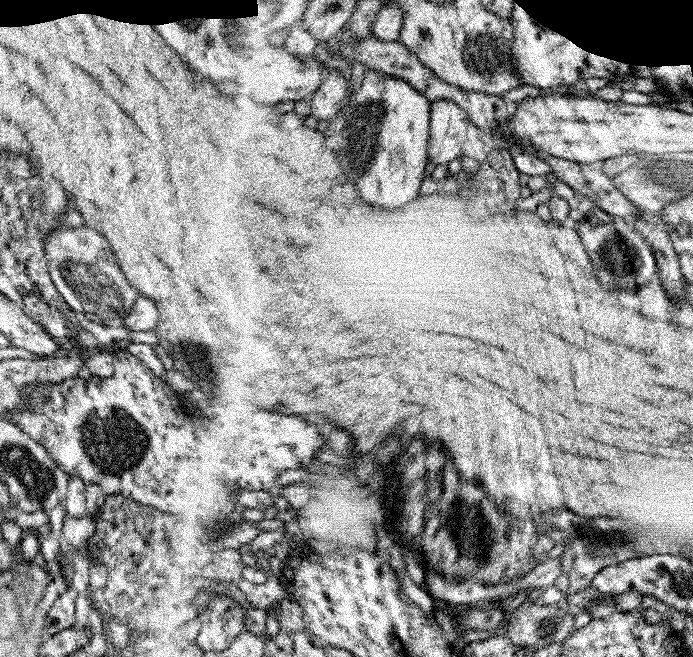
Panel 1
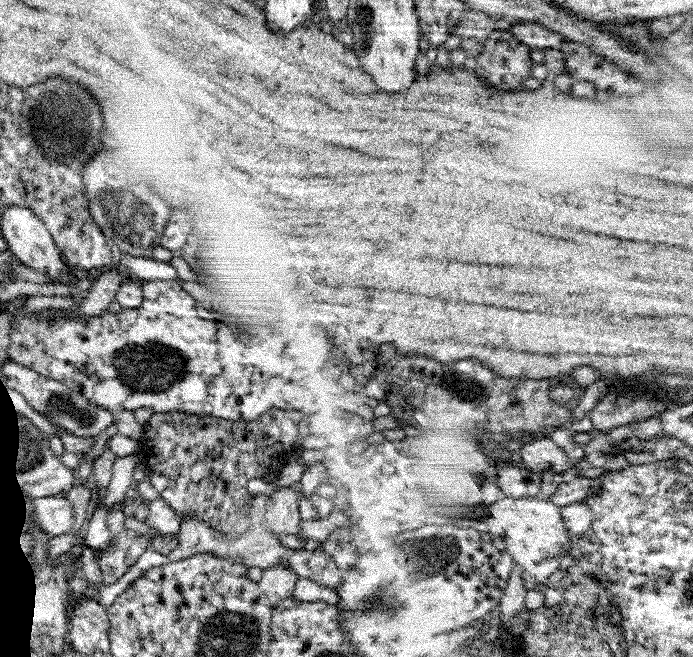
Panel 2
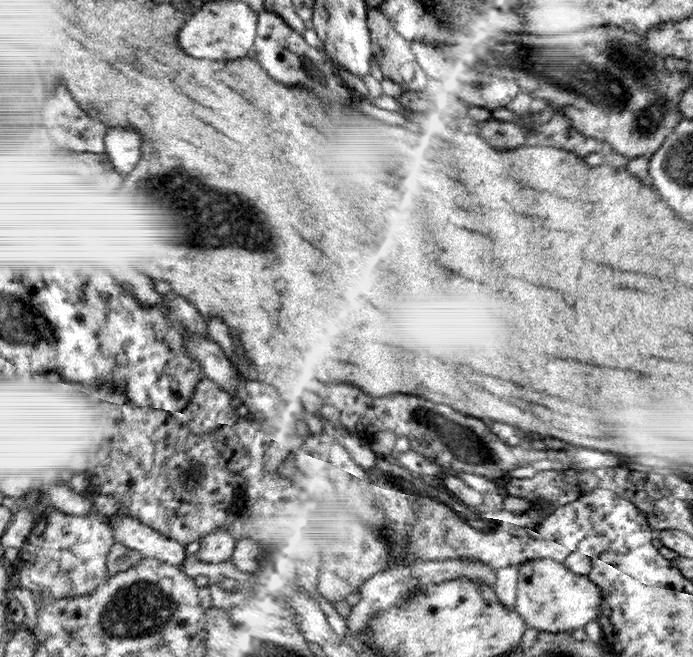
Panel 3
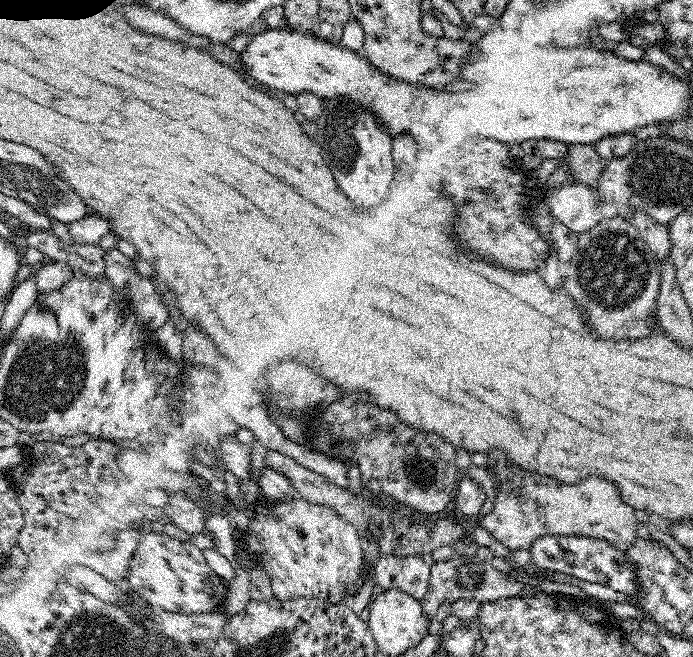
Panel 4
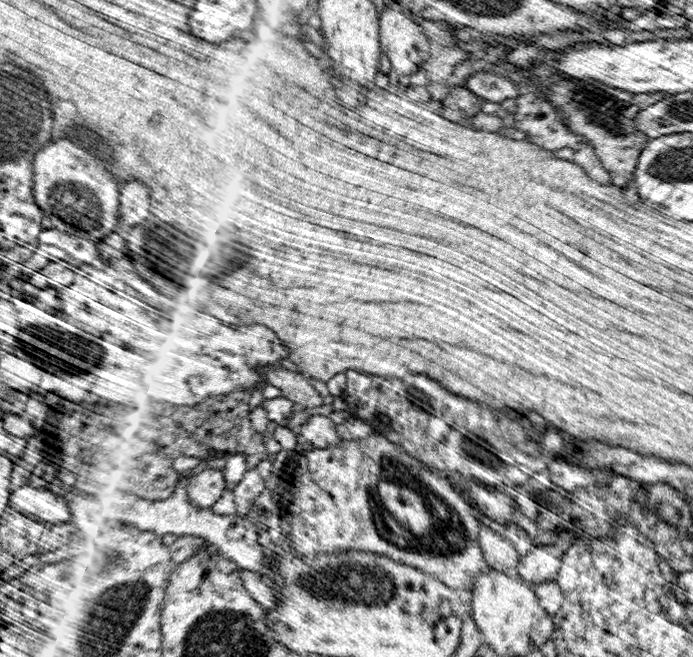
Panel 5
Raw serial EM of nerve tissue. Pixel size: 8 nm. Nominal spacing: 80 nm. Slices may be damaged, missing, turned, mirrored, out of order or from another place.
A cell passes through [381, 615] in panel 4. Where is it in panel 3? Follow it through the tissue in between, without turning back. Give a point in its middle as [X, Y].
[550, 597]

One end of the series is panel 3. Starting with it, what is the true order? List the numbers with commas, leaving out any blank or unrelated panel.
3, 5, 2, 1, 4

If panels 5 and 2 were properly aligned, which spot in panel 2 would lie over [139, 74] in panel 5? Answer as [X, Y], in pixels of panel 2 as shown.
[219, 71]

